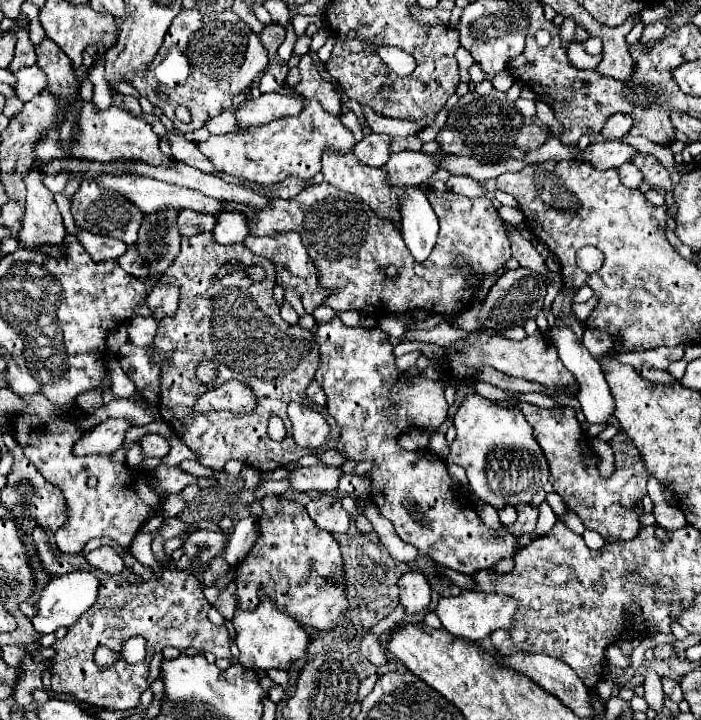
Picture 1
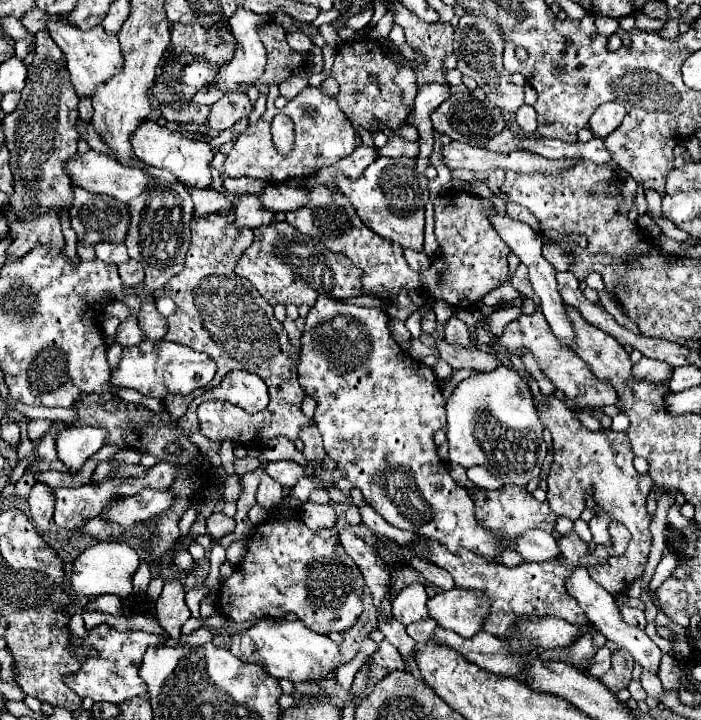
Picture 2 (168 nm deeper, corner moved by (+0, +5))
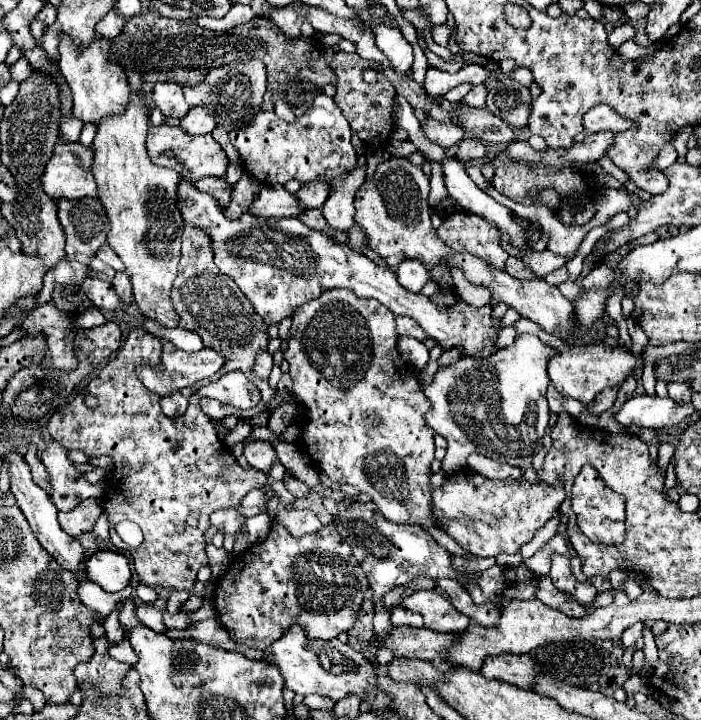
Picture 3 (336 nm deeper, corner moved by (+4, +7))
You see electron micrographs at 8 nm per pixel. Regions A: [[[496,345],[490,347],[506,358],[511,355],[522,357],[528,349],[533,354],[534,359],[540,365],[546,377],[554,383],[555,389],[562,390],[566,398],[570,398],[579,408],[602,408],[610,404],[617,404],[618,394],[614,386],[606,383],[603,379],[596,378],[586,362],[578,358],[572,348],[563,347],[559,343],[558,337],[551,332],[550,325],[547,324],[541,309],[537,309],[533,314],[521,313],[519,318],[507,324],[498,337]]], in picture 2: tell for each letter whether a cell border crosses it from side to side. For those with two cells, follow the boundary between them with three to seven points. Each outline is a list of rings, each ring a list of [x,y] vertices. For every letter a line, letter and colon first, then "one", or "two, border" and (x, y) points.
A: one

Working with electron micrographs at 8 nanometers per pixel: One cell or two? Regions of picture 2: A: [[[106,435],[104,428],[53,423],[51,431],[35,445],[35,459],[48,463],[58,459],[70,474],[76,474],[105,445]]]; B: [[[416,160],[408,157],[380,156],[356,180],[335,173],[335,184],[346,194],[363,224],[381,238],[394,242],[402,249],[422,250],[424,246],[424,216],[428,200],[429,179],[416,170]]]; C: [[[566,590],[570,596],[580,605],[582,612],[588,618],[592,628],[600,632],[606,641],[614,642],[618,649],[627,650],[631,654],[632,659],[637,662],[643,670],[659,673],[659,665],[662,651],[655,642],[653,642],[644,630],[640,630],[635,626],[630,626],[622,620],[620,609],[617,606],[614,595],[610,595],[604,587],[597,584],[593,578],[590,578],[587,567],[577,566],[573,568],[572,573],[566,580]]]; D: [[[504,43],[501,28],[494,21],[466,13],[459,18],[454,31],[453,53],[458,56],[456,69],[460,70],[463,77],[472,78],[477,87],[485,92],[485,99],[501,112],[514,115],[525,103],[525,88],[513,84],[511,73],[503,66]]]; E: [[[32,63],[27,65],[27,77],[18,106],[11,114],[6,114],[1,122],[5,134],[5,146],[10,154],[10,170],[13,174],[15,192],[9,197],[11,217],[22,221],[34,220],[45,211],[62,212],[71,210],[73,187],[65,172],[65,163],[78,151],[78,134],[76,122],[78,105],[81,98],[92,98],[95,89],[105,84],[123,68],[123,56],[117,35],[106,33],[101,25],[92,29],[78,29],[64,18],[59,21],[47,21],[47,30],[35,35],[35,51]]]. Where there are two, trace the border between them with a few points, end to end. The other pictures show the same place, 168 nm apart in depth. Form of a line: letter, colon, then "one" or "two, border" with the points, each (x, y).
A: two, border (67, 427), (64, 427), (56, 435), (54, 445), (57, 458)
B: one
C: one
D: one
E: two, border (47, 30), (49, 36), (64, 56), (69, 80), (73, 90), (80, 98)

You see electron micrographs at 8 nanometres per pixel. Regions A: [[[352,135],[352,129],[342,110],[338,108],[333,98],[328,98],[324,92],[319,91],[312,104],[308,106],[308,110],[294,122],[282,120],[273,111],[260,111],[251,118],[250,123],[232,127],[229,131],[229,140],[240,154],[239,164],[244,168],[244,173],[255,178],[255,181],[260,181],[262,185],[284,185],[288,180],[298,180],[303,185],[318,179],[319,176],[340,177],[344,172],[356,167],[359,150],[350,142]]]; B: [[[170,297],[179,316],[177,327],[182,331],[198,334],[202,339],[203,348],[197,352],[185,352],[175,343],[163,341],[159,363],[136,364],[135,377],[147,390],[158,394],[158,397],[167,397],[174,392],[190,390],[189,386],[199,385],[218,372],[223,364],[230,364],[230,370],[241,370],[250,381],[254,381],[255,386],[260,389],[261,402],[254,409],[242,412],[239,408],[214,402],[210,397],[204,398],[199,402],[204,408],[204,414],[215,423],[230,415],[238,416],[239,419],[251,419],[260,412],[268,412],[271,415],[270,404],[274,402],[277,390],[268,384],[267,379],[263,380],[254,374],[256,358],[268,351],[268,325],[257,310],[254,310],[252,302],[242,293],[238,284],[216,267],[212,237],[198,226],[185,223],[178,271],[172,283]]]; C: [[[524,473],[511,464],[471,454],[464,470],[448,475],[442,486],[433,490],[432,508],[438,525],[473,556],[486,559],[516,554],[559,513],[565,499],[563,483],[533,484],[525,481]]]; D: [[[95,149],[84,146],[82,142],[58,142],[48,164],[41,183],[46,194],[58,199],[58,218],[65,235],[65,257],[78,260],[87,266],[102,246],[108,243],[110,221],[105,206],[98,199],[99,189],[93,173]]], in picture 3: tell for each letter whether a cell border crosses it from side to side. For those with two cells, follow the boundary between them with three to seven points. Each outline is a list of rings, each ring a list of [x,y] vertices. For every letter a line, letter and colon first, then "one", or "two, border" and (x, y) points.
A: one
B: two, border (203, 347), (214, 349), (223, 358), (224, 363)
C: two, border (467, 467), (491, 478), (510, 478), (517, 481), (525, 481)
D: two, border (96, 197), (60, 197), (58, 199)

